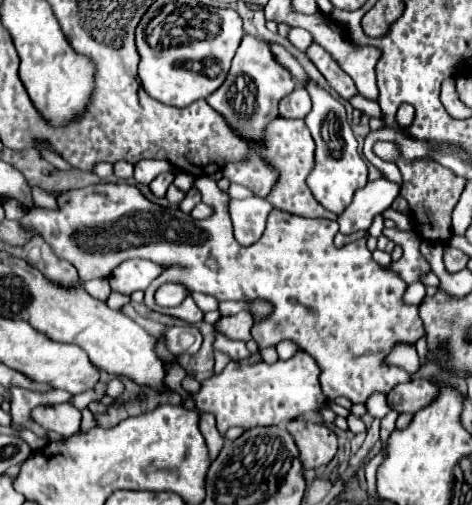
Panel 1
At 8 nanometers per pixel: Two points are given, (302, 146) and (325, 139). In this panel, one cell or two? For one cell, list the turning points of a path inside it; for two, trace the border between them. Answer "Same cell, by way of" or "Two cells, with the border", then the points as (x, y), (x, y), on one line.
Two cells, with the border (304, 119), (313, 137), (314, 145), (316, 145), (314, 170), (310, 171), (309, 177), (306, 179), (310, 193), (313, 193), (315, 200)

